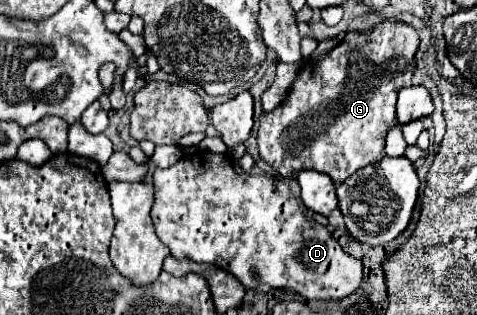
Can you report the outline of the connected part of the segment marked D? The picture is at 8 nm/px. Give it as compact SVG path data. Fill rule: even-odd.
M197 151L193 157L183 157L167 169L155 169L155 205L151 219L157 237L171 249L175 257L189 257L197 263L213 263L233 273L247 289L269 285L295 291L305 299L345 299L363 283L363 261L347 255L331 233L309 217L309 209L301 203L299 187L293 177L265 177L251 173L235 173L229 155Z

